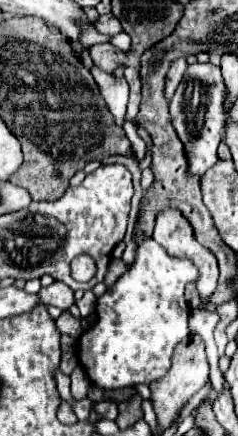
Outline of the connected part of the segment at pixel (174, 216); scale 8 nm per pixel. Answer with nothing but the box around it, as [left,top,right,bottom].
[152,209,218,299]

